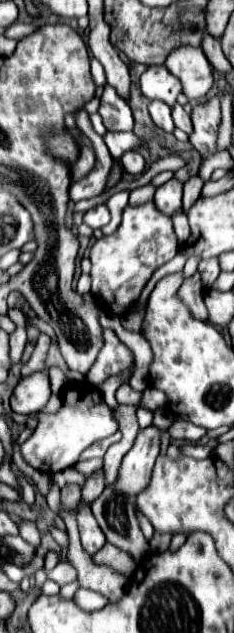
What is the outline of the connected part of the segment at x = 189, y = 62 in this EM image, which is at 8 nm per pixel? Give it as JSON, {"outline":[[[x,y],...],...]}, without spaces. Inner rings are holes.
{"outline":[[[183,46],[179,50],[173,50],[165,66],[173,76],[181,80],[183,94],[191,102],[205,98],[215,84],[211,64],[207,62],[201,48],[195,50],[193,46]]]}

